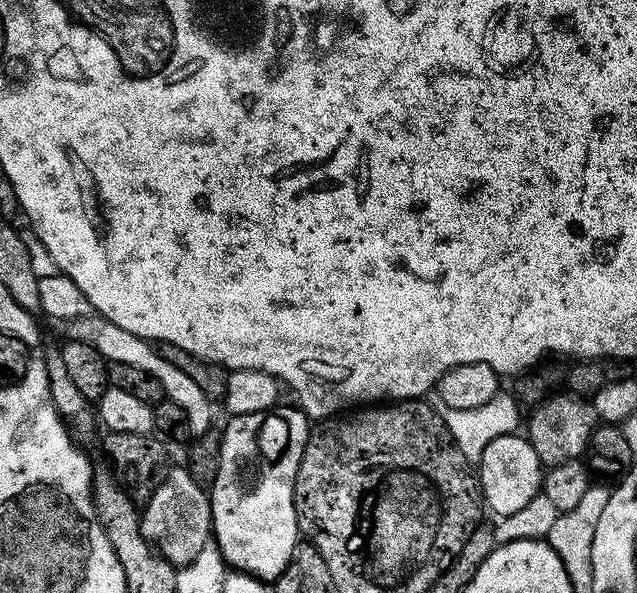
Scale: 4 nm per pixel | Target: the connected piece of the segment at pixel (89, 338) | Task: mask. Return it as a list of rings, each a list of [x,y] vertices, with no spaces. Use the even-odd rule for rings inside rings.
[[[98,316],[76,318],[70,323],[70,326],[70,337],[74,341],[87,342],[89,345],[95,346],[97,352],[108,363],[133,364],[133,368],[141,368],[141,372],[149,372],[149,376],[156,378],[161,384],[165,397],[173,400],[173,404],[179,405],[180,408],[185,408],[187,429],[192,435],[205,434],[212,429],[212,399],[207,398],[205,392],[201,392],[201,388],[197,388],[197,383],[189,380],[189,376],[185,376],[185,372],[181,372],[181,368],[173,368],[173,364],[169,364],[169,360],[162,358],[158,349],[148,339],[133,336],[133,332],[125,332],[125,328],[113,324],[108,318]]]

